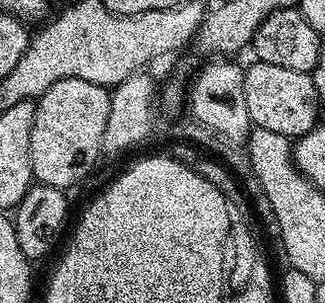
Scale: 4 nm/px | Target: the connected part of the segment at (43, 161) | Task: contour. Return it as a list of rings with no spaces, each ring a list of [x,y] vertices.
[[[81,79],[57,81],[35,103],[31,134],[31,164],[38,182],[68,189],[79,183],[101,159],[105,121],[109,121],[111,91]]]

